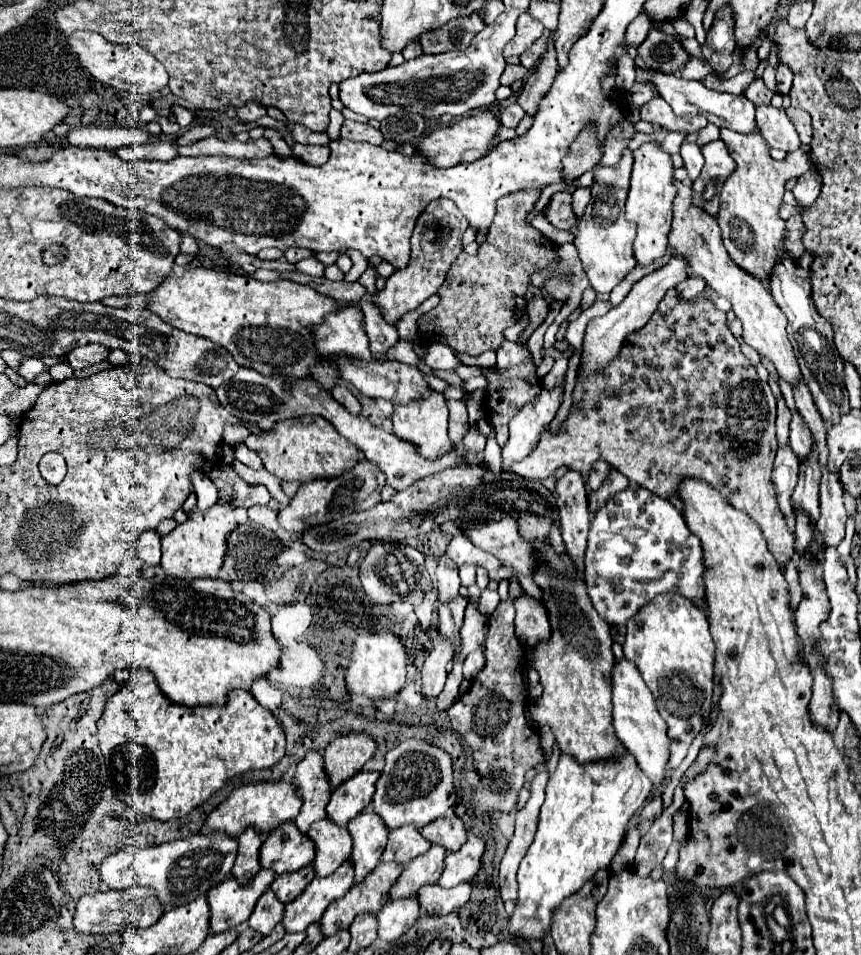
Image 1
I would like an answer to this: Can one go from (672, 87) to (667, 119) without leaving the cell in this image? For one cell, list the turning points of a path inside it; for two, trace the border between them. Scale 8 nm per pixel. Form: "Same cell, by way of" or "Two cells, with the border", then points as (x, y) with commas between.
Two cells, with the border (658, 95), (660, 95), (671, 106), (671, 109), (673, 109), (675, 115), (681, 117), (704, 117), (707, 122)

